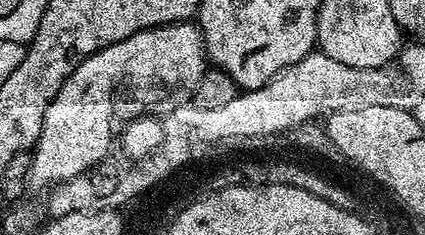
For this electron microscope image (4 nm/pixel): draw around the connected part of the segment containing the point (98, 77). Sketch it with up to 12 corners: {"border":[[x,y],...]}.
{"border":[[192,20],[81,60],[46,108],[28,190],[185,105],[205,69]]}

